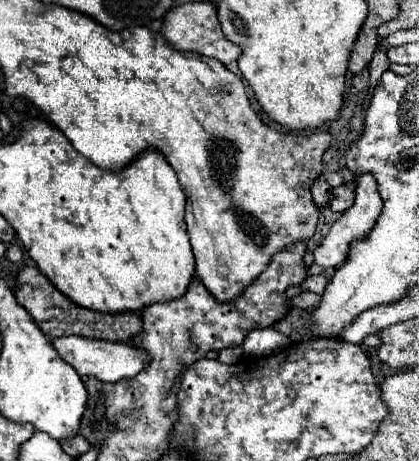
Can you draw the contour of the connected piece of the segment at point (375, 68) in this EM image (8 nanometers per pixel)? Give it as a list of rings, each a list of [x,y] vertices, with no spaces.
[[[382,51],[374,53],[374,57],[372,57],[372,61],[370,61],[370,85],[368,85],[370,91],[378,85],[380,77],[382,77],[382,73],[388,69],[388,65],[390,65],[390,61],[388,61],[386,53],[382,53]]]

